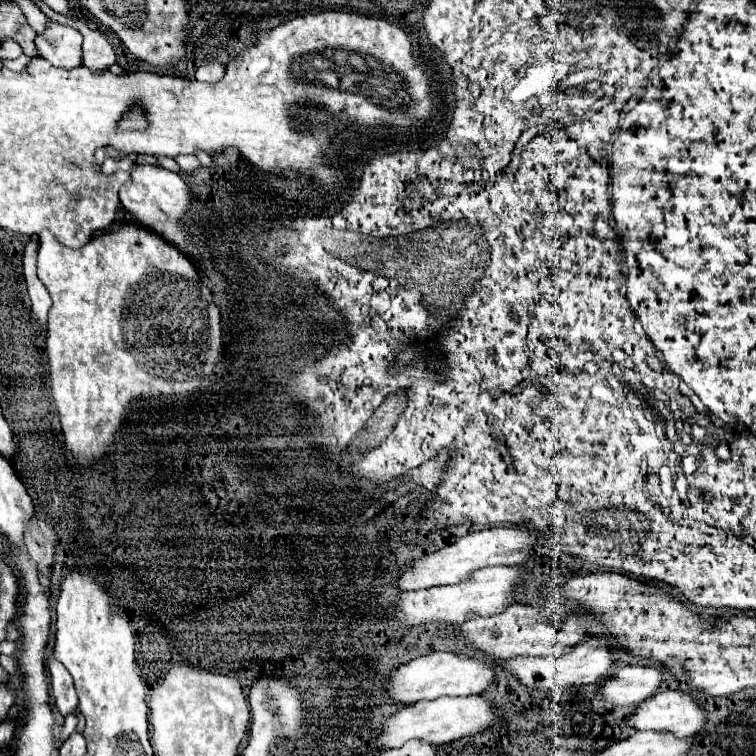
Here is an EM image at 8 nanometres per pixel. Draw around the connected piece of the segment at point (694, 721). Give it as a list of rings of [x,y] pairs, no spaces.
[[[659,691],[651,695],[649,699],[641,701],[635,711],[625,719],[625,725],[635,731],[657,731],[657,733],[673,733],[675,737],[691,737],[705,725],[705,711],[687,695],[681,691]]]

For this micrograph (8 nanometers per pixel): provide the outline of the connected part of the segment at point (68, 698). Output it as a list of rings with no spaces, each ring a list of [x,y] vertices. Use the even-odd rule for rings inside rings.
[[[53,655],[49,657],[49,673],[51,673],[51,689],[53,689],[53,699],[57,709],[61,711],[63,717],[75,715],[79,699],[73,689],[73,679],[65,671],[65,667],[57,663],[57,659],[53,659]]]

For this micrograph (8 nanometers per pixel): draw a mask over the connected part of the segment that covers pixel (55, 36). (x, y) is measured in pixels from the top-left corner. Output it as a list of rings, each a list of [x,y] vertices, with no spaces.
[[[49,21],[47,31],[43,35],[37,35],[35,47],[37,57],[49,61],[53,67],[81,67],[81,35],[71,27]]]

